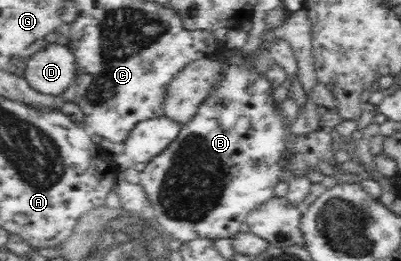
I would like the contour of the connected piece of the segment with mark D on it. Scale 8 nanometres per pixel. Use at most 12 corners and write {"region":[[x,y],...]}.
{"region":[[49,44],[28,61],[35,92],[57,96],[78,75],[72,49]]}

